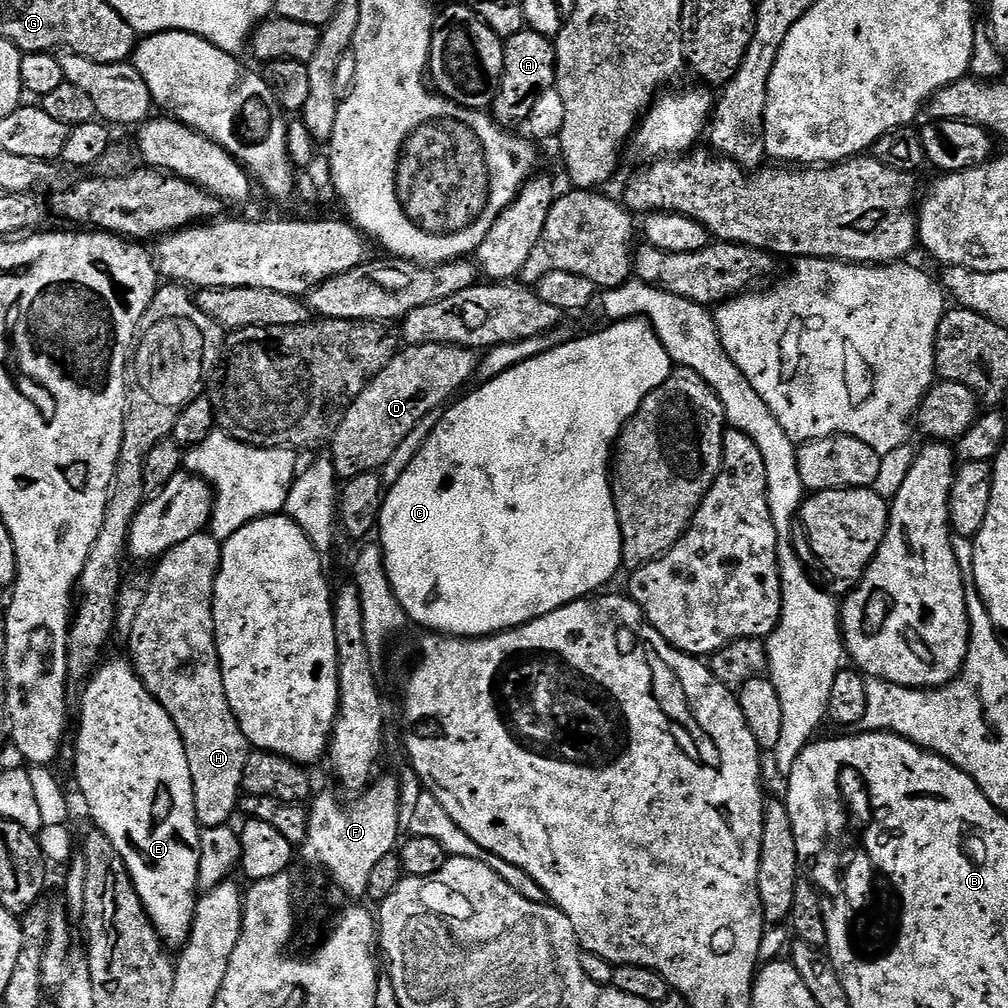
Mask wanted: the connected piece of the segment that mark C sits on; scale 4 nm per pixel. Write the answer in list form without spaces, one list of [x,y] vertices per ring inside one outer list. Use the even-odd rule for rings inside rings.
[[[637,318],[637,319],[634,319],[634,320],[617,320],[617,321],[615,321],[615,322],[612,322],[612,323],[609,323],[609,324],[608,324],[608,325],[607,325],[607,326],[608,326],[608,327],[609,327],[609,328],[604,328],[604,329],[602,329],[602,330],[601,330],[601,332],[596,332],[596,333],[594,333],[594,334],[593,334],[593,336],[584,336],[584,337],[582,337],[582,338],[581,338],[581,340],[572,340],[572,341],[570,341],[570,342],[569,342],[569,344],[564,344],[564,345],[562,345],[562,346],[561,346],[561,348],[560,348],[560,345],[559,345],[559,346],[556,346],[556,347],[553,347],[553,349],[552,349],[552,351],[550,351],[550,352],[545,352],[545,353],[544,353],[544,355],[542,355],[542,356],[536,356],[536,357],[535,357],[535,359],[533,359],[533,360],[527,360],[527,362],[525,362],[525,363],[524,363],[524,364],[520,364],[520,365],[519,365],[519,366],[518,366],[518,367],[517,367],[517,368],[512,368],[512,369],[511,369],[511,370],[510,370],[510,371],[508,371],[508,372],[504,372],[504,373],[502,373],[502,374],[501,374],[501,375],[500,375],[500,376],[495,376],[495,377],[493,377],[493,378],[492,378],[492,379],[489,379],[489,380],[488,380],[488,381],[487,381],[487,382],[488,382],[488,383],[489,383],[489,384],[484,384],[484,385],[482,385],[482,386],[481,386],[481,388],[480,388],[480,389],[478,389],[478,390],[477,390],[477,392],[476,392],[476,393],[474,393],[474,394],[473,394],[473,396],[472,396],[472,397],[470,397],[470,398],[469,398],[469,400],[468,400],[468,401],[466,401],[466,402],[465,402],[465,404],[460,404],[460,405],[458,405],[458,406],[457,406],[457,408],[456,408],[456,417],[454,417],[454,418],[453,418],[453,420],[452,420],[452,421],[450,421],[450,422],[449,422],[449,424],[448,424],[448,425],[446,425],[446,426],[445,426],[445,428],[444,428],[444,429],[442,429],[442,430],[441,430],[441,432],[440,432],[440,433],[438,433],[438,434],[437,434],[437,436],[436,436],[436,441],[432,441],[432,440],[428,440],[428,441],[426,441],[426,442],[425,442],[425,444],[424,444],[424,449],[422,449],[422,450],[421,450],[421,452],[420,452],[420,453],[418,453],[418,454],[417,454],[417,456],[416,456],[416,458],[415,458],[415,459],[414,459],[414,460],[413,460],[413,462],[412,462],[412,465],[410,465],[410,466],[409,466],[409,468],[408,468],[408,473],[406,473],[406,474],[405,474],[405,476],[404,476],[404,477],[402,477],[402,478],[401,478],[401,480],[400,480],[400,481],[398,481],[398,482],[397,482],[397,484],[396,484],[396,485],[394,485],[394,486],[393,486],[393,488],[392,488],[392,485],[391,485],[391,488],[390,488],[390,491],[389,491],[389,492],[388,492],[388,493],[387,493],[387,496],[386,496],[386,499],[385,499],[385,502],[384,502],[384,511],[383,511],[383,512],[381,512],[381,513],[380,513],[380,527],[379,527],[379,529],[378,529],[378,537],[379,537],[379,536],[380,536],[380,539],[378,539],[378,540],[379,540],[379,543],[380,543],[380,544],[381,544],[381,545],[382,545],[382,547],[383,547],[383,551],[384,551],[384,566],[385,566],[385,570],[386,570],[386,572],[387,572],[387,578],[388,578],[388,583],[389,583],[389,584],[391,584],[391,588],[392,588],[392,592],[393,592],[393,594],[395,594],[395,596],[396,596],[396,598],[397,598],[397,600],[398,600],[398,602],[399,602],[399,603],[400,603],[400,604],[401,604],[401,606],[402,606],[402,607],[403,607],[403,608],[404,608],[404,612],[405,612],[405,614],[406,614],[406,615],[407,615],[407,616],[408,616],[408,618],[409,618],[409,621],[411,621],[411,623],[412,623],[412,624],[413,624],[413,625],[415,625],[415,623],[416,623],[416,624],[421,624],[421,626],[422,626],[422,627],[424,627],[424,628],[428,628],[428,629],[424,629],[424,630],[431,630],[431,631],[432,631],[432,632],[433,632],[433,633],[436,633],[436,634],[443,634],[443,635],[445,635],[445,636],[454,636],[454,637],[457,637],[457,638],[483,638],[483,637],[486,637],[486,636],[494,636],[494,635],[496,635],[496,633],[498,633],[498,632],[506,632],[506,631],[508,631],[508,629],[510,629],[510,628],[521,628],[521,627],[522,627],[522,626],[523,626],[523,624],[528,624],[528,623],[529,623],[529,622],[530,622],[530,621],[532,621],[532,620],[537,620],[537,619],[538,619],[538,618],[542,618],[542,617],[543,617],[543,616],[545,616],[545,615],[546,615],[546,614],[550,614],[550,613],[551,613],[551,612],[553,612],[553,611],[554,611],[554,610],[558,610],[558,609],[559,609],[559,608],[565,608],[565,607],[566,607],[566,605],[568,605],[568,604],[573,604],[573,603],[574,603],[574,601],[575,601],[575,600],[582,600],[582,599],[585,599],[585,598],[588,598],[588,597],[591,597],[591,596],[592,596],[592,595],[593,595],[593,594],[596,594],[596,593],[599,593],[599,592],[600,592],[600,591],[601,591],[601,589],[603,589],[603,588],[600,588],[600,587],[602,587],[602,586],[603,586],[603,584],[608,584],[608,583],[610,583],[610,582],[611,582],[611,580],[612,580],[612,575],[614,575],[614,574],[615,574],[615,572],[616,572],[616,571],[618,571],[618,570],[619,570],[619,571],[621,571],[621,568],[622,568],[622,561],[623,561],[623,559],[624,559],[624,537],[623,537],[623,536],[621,536],[621,534],[620,534],[620,519],[619,519],[619,518],[618,518],[618,514],[617,514],[617,513],[616,513],[616,498],[615,498],[615,496],[613,496],[613,494],[612,494],[612,481],[611,481],[611,479],[610,479],[610,461],[611,461],[611,460],[612,460],[612,459],[613,459],[613,456],[614,456],[614,445],[615,445],[615,443],[616,443],[616,441],[617,441],[617,440],[619,440],[619,438],[620,438],[620,434],[621,434],[621,432],[623,432],[623,431],[624,431],[624,426],[625,426],[625,424],[627,424],[627,423],[628,423],[628,421],[629,421],[629,420],[631,420],[631,419],[632,419],[632,417],[633,417],[633,416],[635,416],[635,415],[636,415],[636,411],[637,411],[637,410],[638,410],[638,409],[640,409],[640,404],[641,404],[641,403],[643,403],[643,401],[644,401],[644,399],[646,399],[646,398],[647,398],[647,397],[648,397],[648,396],[649,396],[649,394],[650,394],[650,393],[652,393],[652,391],[653,391],[653,390],[654,390],[654,389],[655,389],[655,388],[657,388],[657,387],[658,387],[658,386],[662,386],[662,385],[663,385],[663,384],[664,384],[664,383],[665,383],[665,382],[666,382],[666,378],[667,378],[667,377],[668,377],[668,375],[670,375],[670,373],[671,373],[671,372],[672,372],[672,370],[673,370],[673,367],[674,367],[674,365],[673,365],[673,362],[672,362],[672,359],[671,359],[671,358],[670,358],[670,354],[669,354],[669,353],[668,353],[668,352],[667,352],[667,351],[666,351],[666,349],[665,349],[665,348],[664,348],[664,347],[663,347],[663,346],[662,346],[662,342],[661,342],[661,341],[660,341],[660,339],[659,339],[659,338],[658,338],[658,334],[657,334],[657,333],[656,333],[656,331],[655,331],[655,330],[654,330],[654,329],[652,329],[652,325],[651,325],[651,324],[649,324],[649,323],[648,323],[648,321],[647,321],[647,320],[645,320],[645,319],[643,319],[643,318]]]

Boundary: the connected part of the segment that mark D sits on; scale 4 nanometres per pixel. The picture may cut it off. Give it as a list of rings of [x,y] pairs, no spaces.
[[[422,344],[408,351],[412,352],[406,353],[404,360],[403,356],[393,360],[388,369],[357,398],[348,419],[344,421],[344,427],[330,445],[330,456],[337,473],[348,472],[347,475],[353,477],[364,472],[376,472],[383,464],[390,463],[396,451],[419,430],[420,423],[431,412],[438,411],[459,388],[466,387],[476,368],[478,372],[478,356],[470,348],[456,348],[452,344]]]

